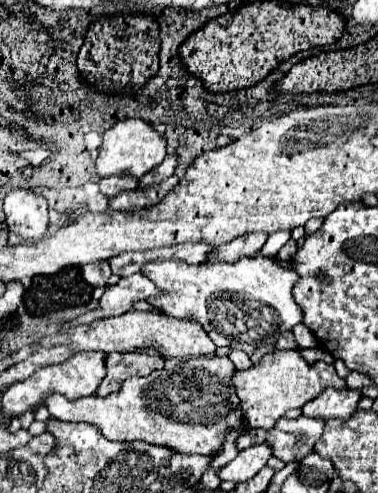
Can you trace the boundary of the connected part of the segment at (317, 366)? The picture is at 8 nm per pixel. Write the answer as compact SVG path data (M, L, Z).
M275 350L267 354L259 364L249 370L237 370L233 374L237 396L241 398L241 410L245 410L249 428L269 430L289 408L303 408L309 400L317 398L325 388L347 388L345 378L339 378L335 368L325 362L309 364L297 350Z

